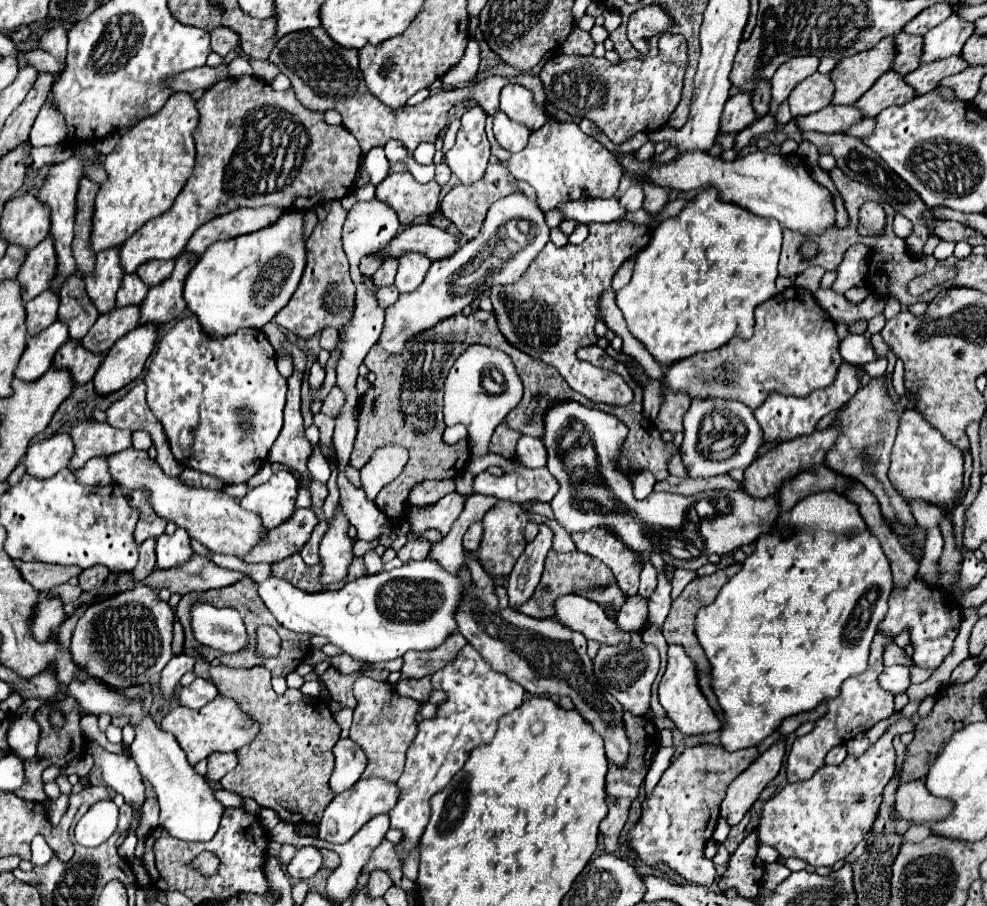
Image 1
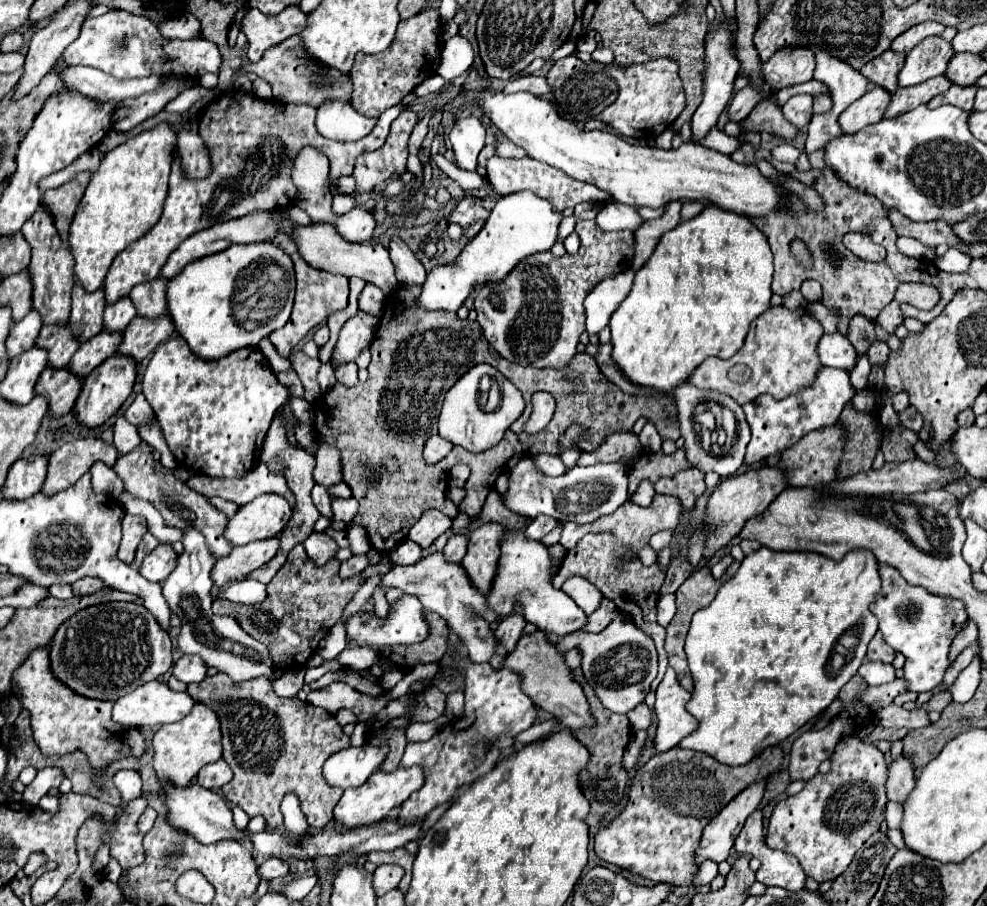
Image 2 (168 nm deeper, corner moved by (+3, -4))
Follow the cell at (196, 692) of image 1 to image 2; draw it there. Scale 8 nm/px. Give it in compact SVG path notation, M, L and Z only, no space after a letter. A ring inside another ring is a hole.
M151 681L151 683L143 683L129 695L115 701L113 721L119 725L125 725L125 727L157 727L157 725L181 721L191 711L193 705L195 705L195 701L187 693L175 693L163 681L159 681L159 683Z

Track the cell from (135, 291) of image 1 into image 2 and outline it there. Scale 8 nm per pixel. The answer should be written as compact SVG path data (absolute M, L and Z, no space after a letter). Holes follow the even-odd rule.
M129 297L119 299L115 305L107 305L105 307L105 315L103 315L103 329L113 333L113 331L123 331L129 321L135 317L135 307L131 303Z

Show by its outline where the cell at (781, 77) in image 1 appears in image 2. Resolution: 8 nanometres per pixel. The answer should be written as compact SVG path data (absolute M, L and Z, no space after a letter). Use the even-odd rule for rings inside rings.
M785 47L773 57L761 65L761 75L771 85L773 91L779 91L781 87L805 83L813 79L815 69L815 57L813 51L803 47Z

